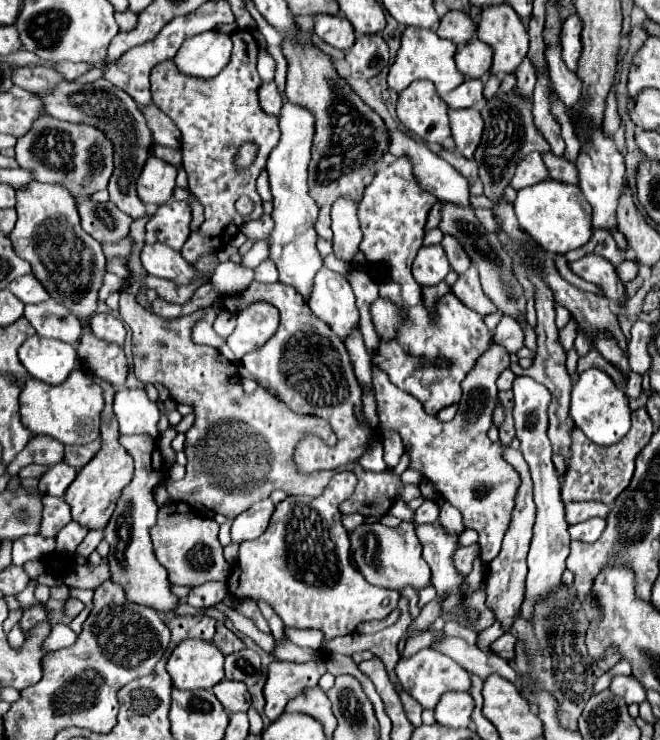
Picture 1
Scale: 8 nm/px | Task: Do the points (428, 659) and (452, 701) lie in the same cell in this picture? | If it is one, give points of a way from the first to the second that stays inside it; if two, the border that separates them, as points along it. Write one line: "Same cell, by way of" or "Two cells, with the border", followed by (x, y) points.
Two cells, with the border (434, 709), (435, 706), (439, 703), (439, 700), (442, 698), (443, 694), (452, 691), (469, 691)

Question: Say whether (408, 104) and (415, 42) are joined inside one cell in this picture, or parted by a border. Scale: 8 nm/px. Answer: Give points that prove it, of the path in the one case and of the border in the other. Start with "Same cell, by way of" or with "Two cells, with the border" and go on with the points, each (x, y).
Two cells, with the border (399, 93), (417, 80), (428, 80), (435, 85), (437, 94), (447, 103), (450, 109)

